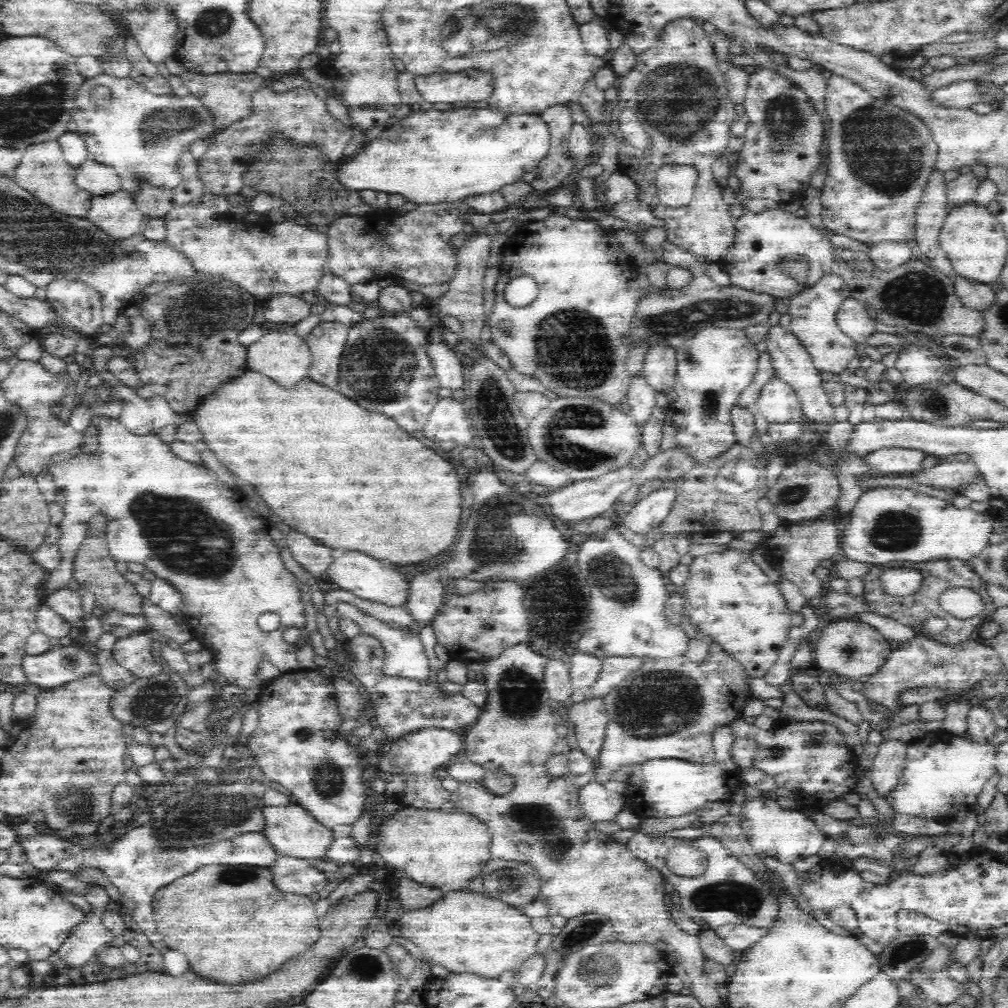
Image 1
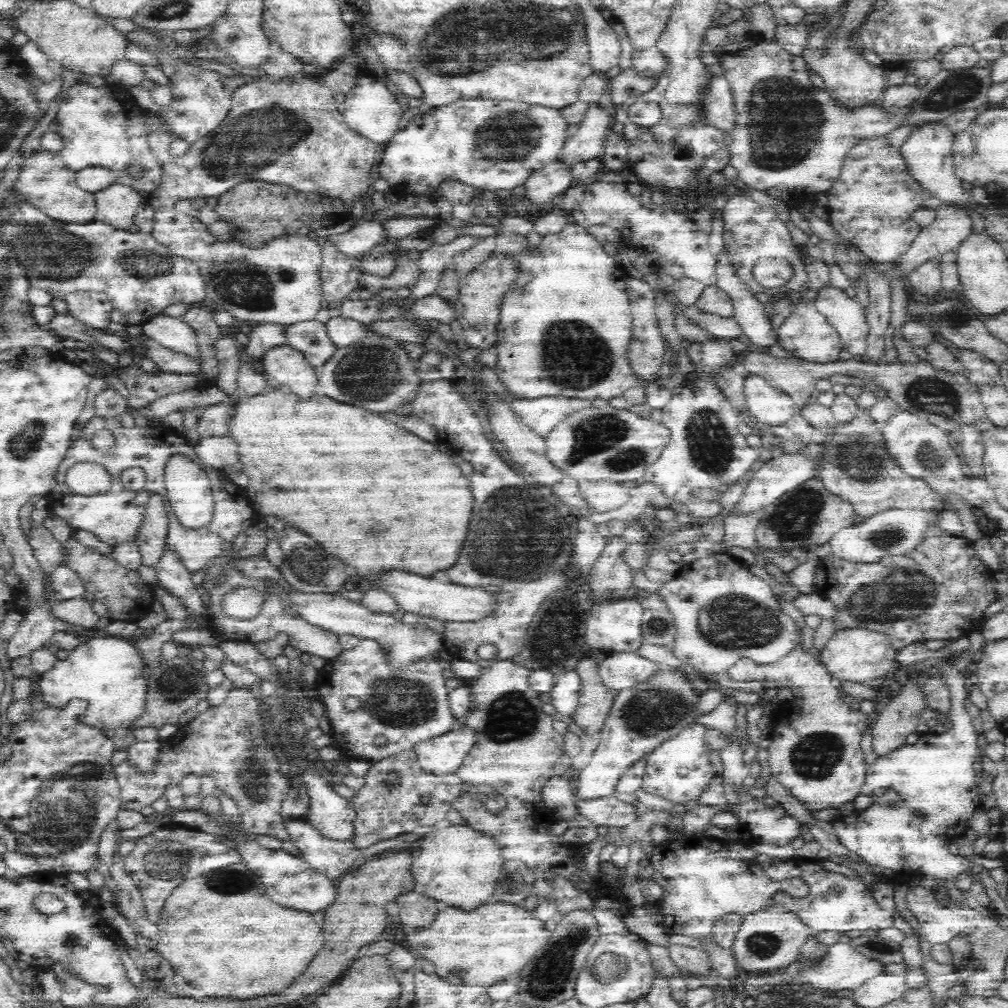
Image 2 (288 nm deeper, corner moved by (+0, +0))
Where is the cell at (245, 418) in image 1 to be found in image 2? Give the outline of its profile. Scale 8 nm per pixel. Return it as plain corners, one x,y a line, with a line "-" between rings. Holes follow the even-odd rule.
274,388
266,394
236,398
236,402
232,404
232,418
228,420
228,438
232,438
232,442
236,442
238,446
240,466
244,474
248,474
250,478
250,484
246,486
248,498
250,498
252,508
260,514
260,518
276,516
288,526
294,526
306,532
312,540
318,542
318,546
326,550
326,554
334,554
336,560
354,568
356,576
366,578
370,574
378,574
380,568
382,570
406,568
406,572
410,574
432,578
436,572
454,566
458,552
462,548
462,540
466,536
466,528
468,528
470,512
472,512
472,494
468,488
468,480
462,476
460,468
446,454
438,452
436,446
416,438
412,432
406,432
406,428
398,428
394,422
388,422
378,414
372,414
364,408
354,408
350,404
342,404
338,400
332,400
330,396
312,394
308,400
298,400
286,388

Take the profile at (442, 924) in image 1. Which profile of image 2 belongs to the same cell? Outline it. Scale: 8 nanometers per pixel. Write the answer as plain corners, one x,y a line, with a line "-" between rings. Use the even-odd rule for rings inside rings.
482,904
474,910
446,908
424,928
408,930
404,938
416,958
428,960
440,978
450,984
492,986
512,972
522,970
534,952
548,944
552,932
546,930
530,910
516,904

